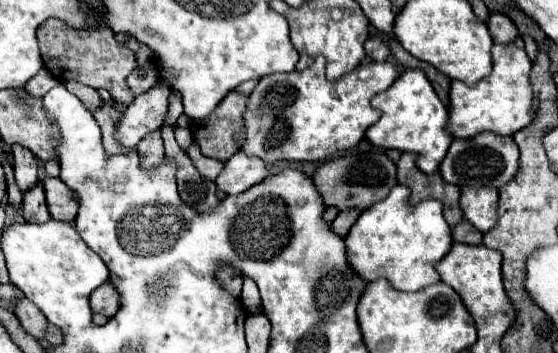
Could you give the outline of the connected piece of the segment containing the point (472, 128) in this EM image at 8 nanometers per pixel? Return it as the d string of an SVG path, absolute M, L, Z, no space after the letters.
M493 45L493 71L489 77L467 87L461 81L451 81L449 89L449 119L447 131L453 139L469 139L483 131L499 135L513 135L531 123L531 101L533 91L529 85L531 61L523 49L515 45Z

